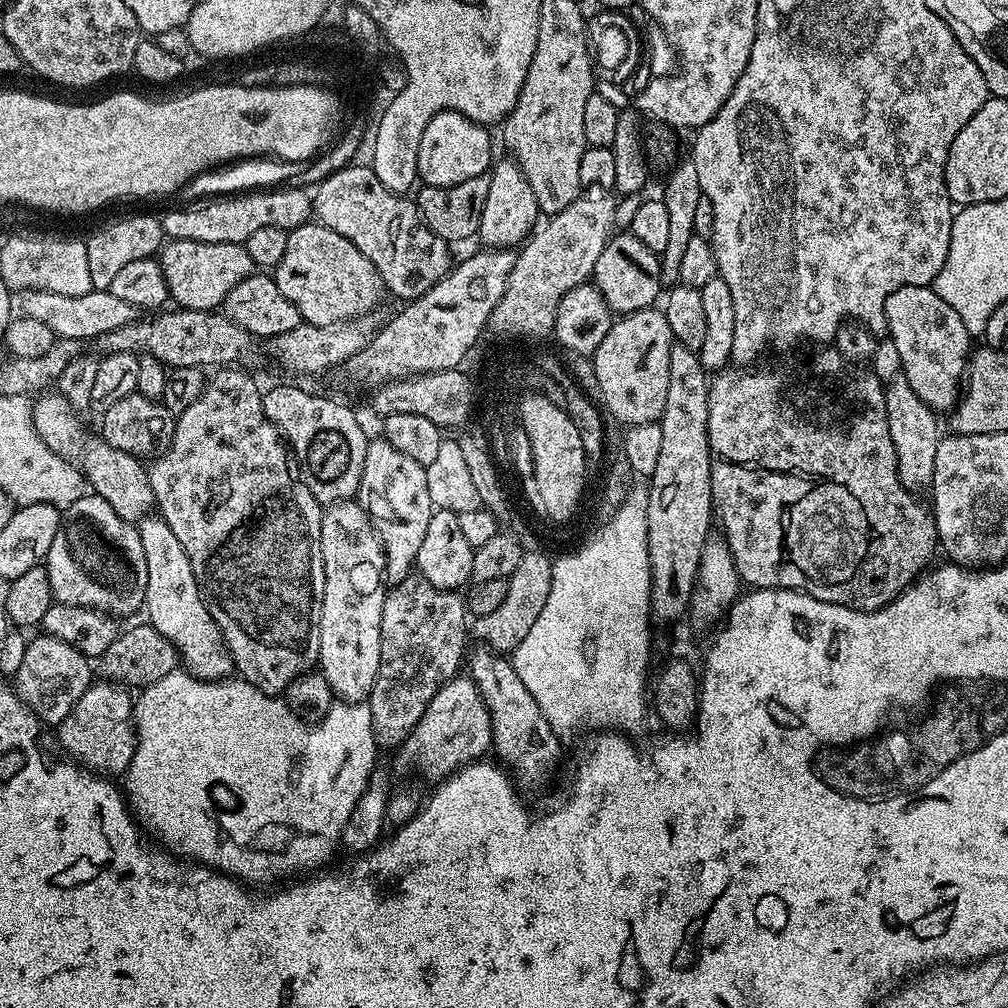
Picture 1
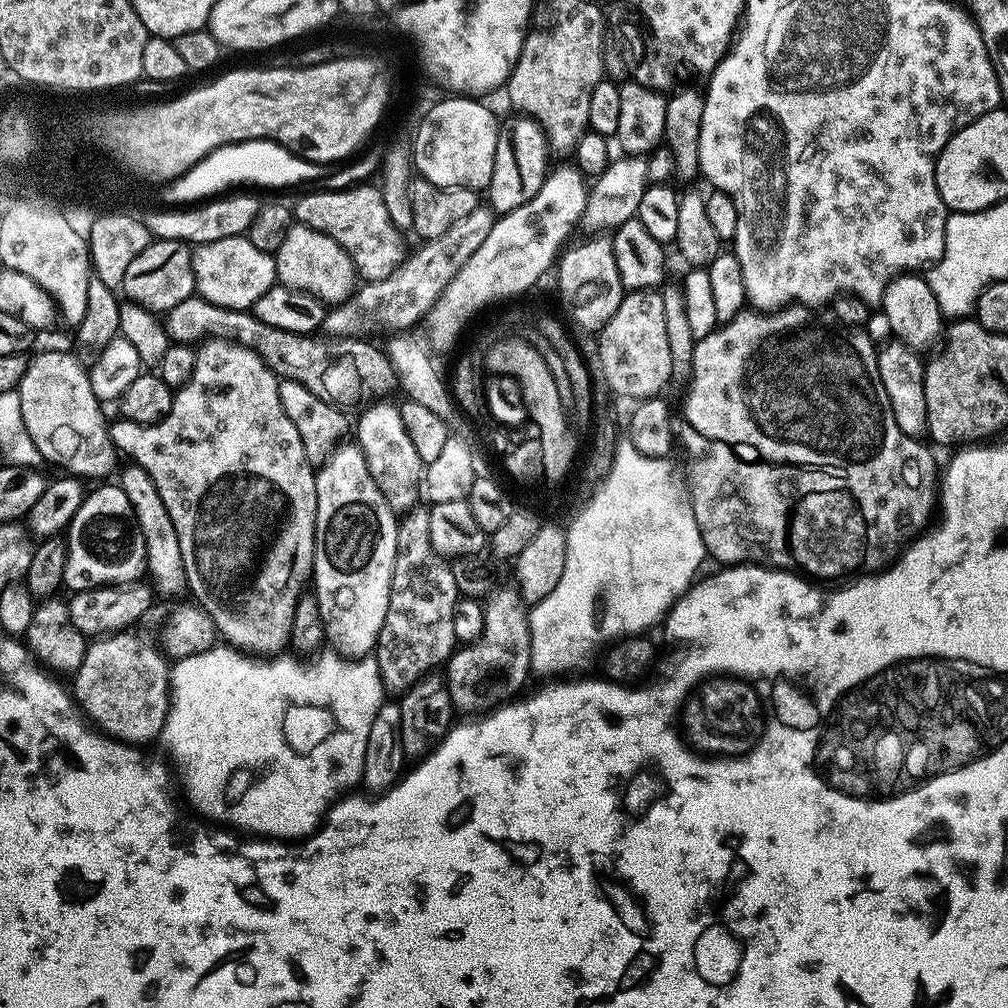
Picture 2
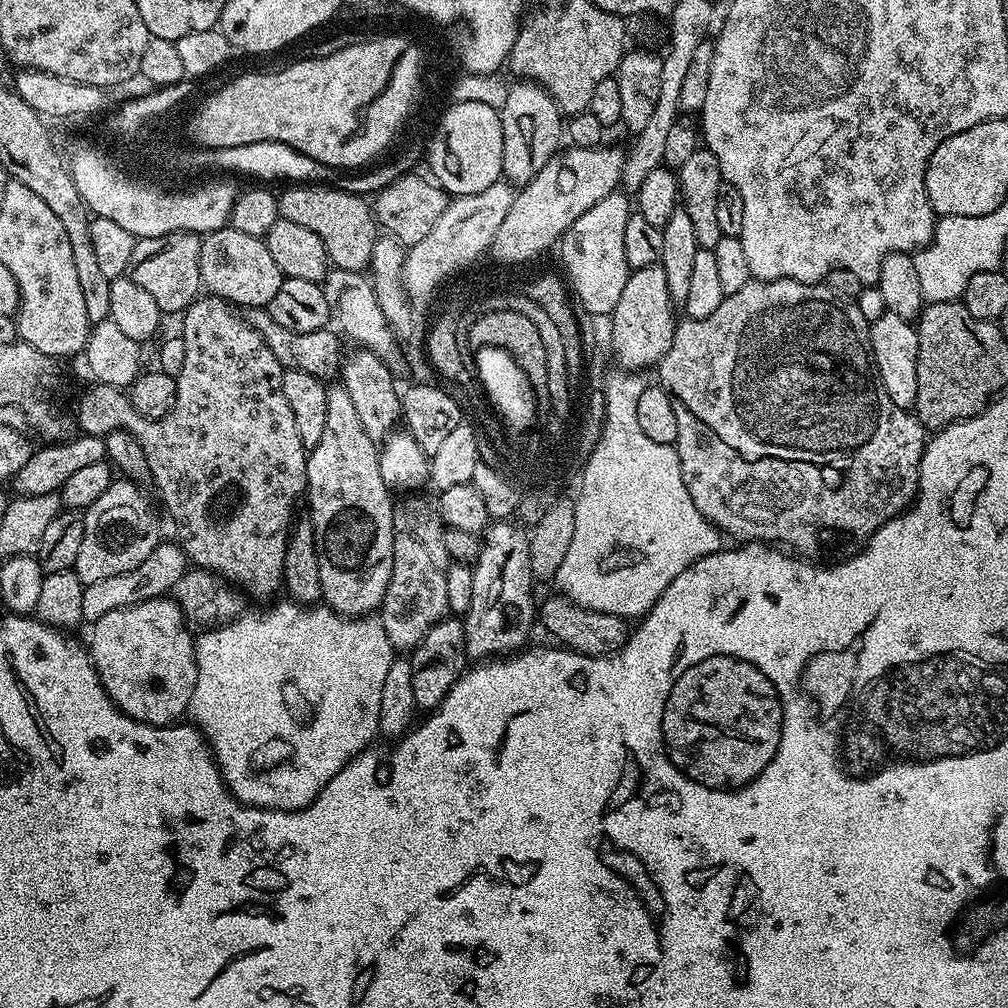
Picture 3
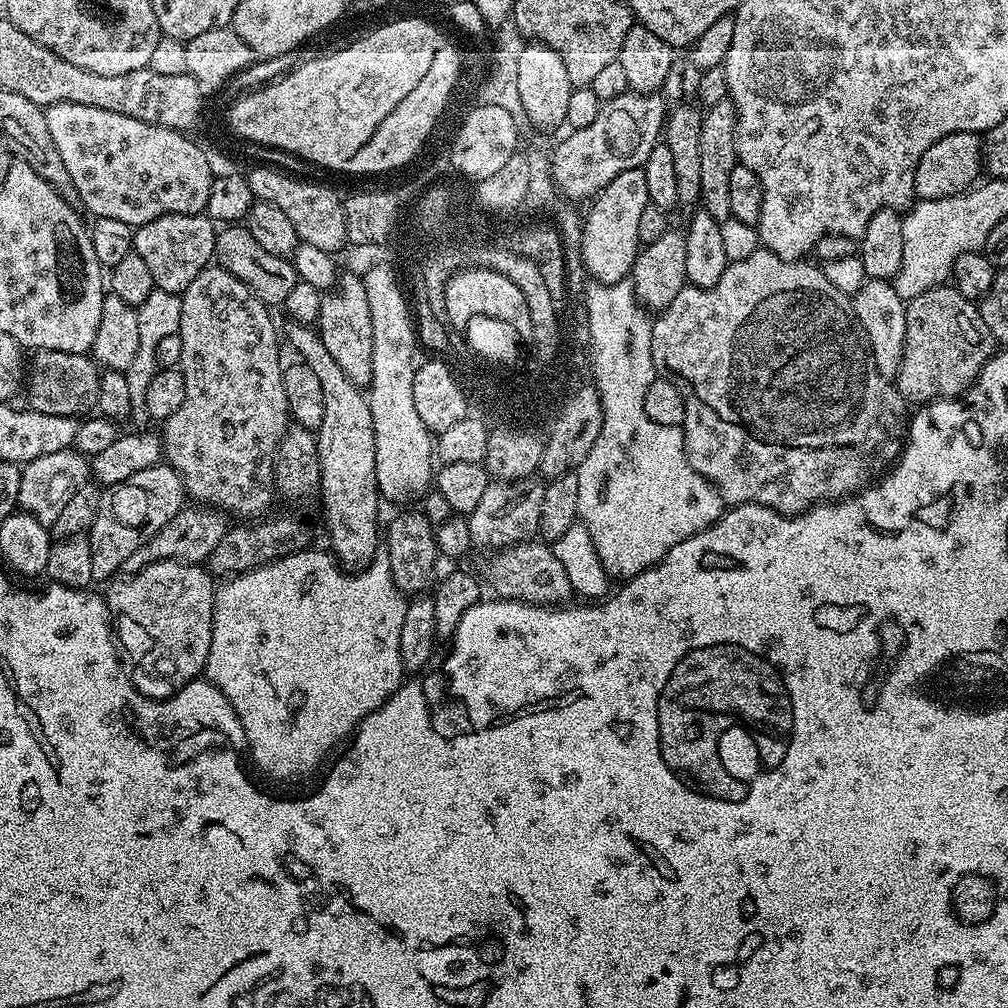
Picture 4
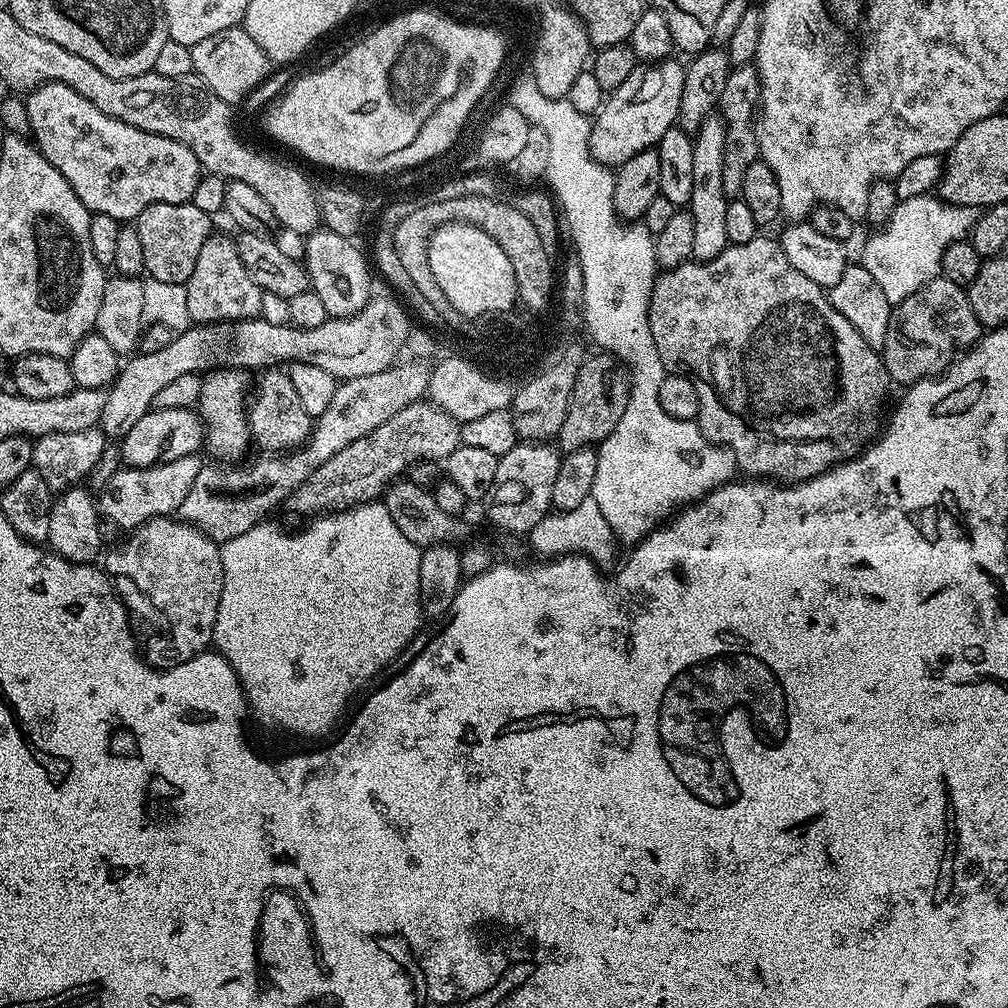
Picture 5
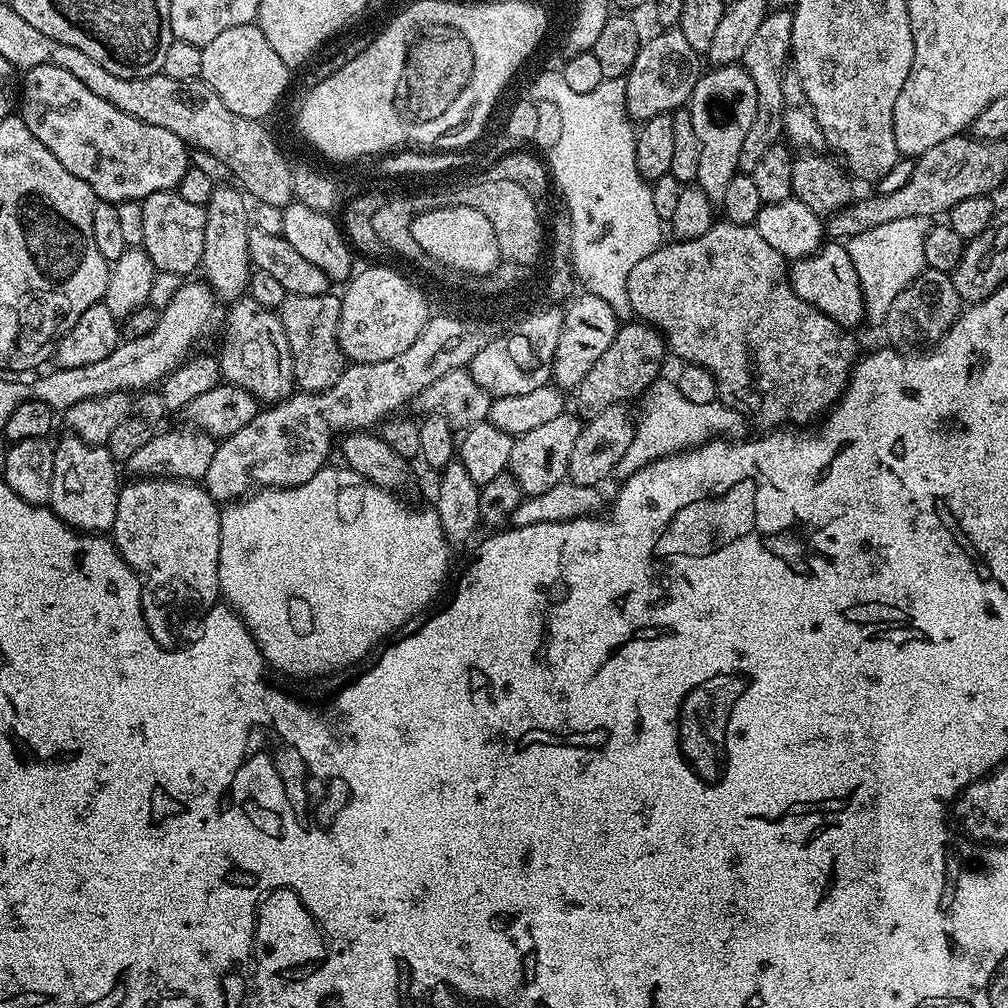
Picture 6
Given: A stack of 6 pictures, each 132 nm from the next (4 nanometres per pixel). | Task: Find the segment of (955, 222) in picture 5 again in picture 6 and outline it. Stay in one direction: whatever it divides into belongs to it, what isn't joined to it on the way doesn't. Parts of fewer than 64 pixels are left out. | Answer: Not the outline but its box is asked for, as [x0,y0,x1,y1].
[847,217,929,325]

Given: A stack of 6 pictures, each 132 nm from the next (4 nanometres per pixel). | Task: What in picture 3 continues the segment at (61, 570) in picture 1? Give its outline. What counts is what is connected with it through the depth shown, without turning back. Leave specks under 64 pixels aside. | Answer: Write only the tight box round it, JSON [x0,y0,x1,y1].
[74,479,162,584]

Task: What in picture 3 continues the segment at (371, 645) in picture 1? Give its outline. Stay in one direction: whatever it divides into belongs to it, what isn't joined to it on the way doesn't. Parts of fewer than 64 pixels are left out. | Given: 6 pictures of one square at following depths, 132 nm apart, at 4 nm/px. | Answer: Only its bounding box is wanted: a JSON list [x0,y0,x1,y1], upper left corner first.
[307,383,394,618]

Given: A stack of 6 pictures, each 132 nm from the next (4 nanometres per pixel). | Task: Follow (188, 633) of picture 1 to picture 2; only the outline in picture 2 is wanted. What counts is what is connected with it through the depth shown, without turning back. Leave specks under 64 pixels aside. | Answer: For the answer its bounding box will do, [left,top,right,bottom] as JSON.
[118,463,188,597]

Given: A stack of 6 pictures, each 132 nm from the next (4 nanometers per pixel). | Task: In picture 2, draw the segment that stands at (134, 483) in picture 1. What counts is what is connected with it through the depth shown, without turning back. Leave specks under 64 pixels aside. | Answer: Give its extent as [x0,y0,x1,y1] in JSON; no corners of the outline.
[18,352,118,482]

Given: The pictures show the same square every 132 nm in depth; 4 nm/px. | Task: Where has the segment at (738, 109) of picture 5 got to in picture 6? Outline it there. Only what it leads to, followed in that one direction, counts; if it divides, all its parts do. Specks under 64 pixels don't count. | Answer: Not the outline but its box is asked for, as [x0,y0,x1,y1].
[738,10,792,174]

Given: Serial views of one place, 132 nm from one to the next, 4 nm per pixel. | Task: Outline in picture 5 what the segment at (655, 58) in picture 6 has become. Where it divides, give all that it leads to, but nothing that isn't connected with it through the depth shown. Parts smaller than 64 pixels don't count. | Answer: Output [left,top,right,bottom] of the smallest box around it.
[590,59,685,166]

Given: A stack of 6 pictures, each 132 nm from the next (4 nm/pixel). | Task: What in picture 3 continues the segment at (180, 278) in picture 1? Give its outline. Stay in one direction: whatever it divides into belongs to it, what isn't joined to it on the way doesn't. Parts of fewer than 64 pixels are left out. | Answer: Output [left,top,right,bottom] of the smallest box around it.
[200,226,284,308]

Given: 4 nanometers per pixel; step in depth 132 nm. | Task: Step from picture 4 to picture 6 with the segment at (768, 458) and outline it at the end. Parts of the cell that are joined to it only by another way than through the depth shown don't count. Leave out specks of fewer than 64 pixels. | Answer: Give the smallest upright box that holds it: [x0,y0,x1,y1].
[626,222,858,430]

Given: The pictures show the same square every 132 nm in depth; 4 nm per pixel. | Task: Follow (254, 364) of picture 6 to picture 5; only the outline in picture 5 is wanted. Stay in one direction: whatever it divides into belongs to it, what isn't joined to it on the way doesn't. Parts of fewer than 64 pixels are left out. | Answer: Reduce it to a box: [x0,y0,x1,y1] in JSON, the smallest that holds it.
[248,366,314,454]

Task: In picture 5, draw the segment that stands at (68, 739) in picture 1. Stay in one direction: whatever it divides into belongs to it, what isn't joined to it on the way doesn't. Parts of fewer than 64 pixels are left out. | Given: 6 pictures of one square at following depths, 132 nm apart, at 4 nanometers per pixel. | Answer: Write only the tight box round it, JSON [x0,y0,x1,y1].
[102,516,222,670]

